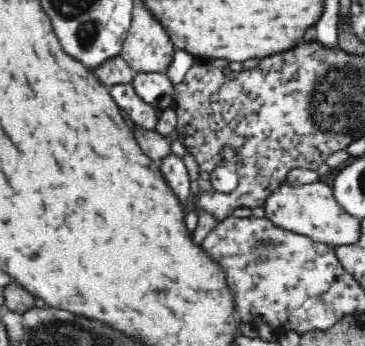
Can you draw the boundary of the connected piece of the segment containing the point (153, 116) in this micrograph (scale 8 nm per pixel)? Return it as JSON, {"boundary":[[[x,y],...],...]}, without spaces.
{"boundary":[[[121,84],[109,88],[114,102],[125,110],[133,123],[148,130],[156,130],[159,124],[161,109],[142,100],[140,94],[131,84]]]}

